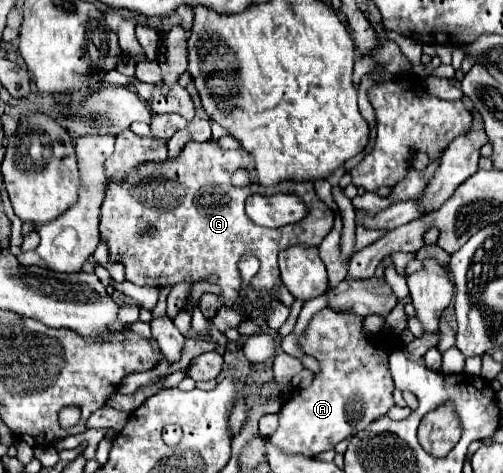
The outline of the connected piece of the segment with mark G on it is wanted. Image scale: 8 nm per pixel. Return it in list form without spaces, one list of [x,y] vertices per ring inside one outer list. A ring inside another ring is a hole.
[[[213,140],[207,142],[187,142],[179,158],[175,160],[165,160],[161,164],[143,164],[137,172],[131,172],[129,176],[121,176],[121,180],[111,180],[107,186],[107,194],[101,206],[101,238],[107,240],[109,244],[109,260],[113,256],[121,256],[121,262],[125,264],[125,280],[139,284],[139,286],[175,286],[175,284],[195,284],[201,280],[207,280],[209,276],[215,276],[215,284],[221,288],[219,298],[223,300],[223,308],[237,308],[243,316],[251,316],[251,312],[257,308],[263,318],[267,318],[267,302],[265,294],[269,294],[269,300],[279,300],[277,298],[277,288],[281,282],[279,268],[277,268],[277,254],[289,246],[319,246],[323,238],[331,232],[333,228],[333,212],[327,208],[325,202],[319,200],[319,196],[313,190],[313,184],[301,184],[297,188],[297,196],[305,202],[307,206],[307,216],[299,222],[281,226],[281,228],[261,228],[253,224],[247,214],[245,214],[245,200],[251,194],[265,194],[271,196],[279,192],[281,188],[261,188],[255,182],[255,172],[253,172],[253,158],[245,150],[221,150],[215,146]],[[245,168],[251,176],[249,186],[233,186],[231,176],[239,170]],[[139,224],[153,224],[155,234],[153,236],[139,236]],[[245,256],[257,256],[261,262],[261,268],[257,276],[251,278],[251,288],[257,294],[257,304],[247,296],[241,296],[243,282],[241,282],[241,272],[239,272],[239,260]]]

